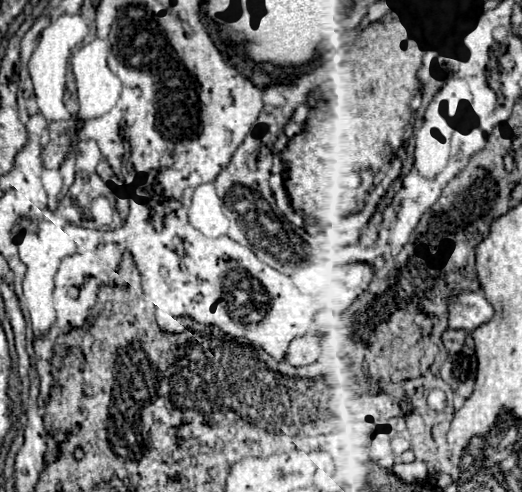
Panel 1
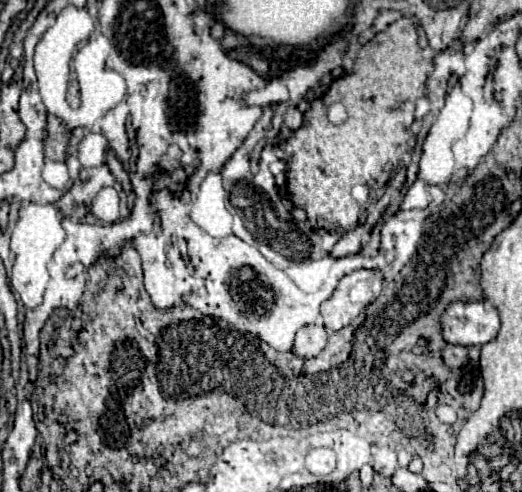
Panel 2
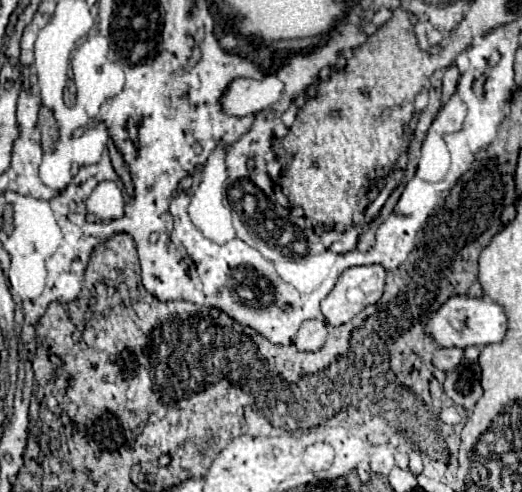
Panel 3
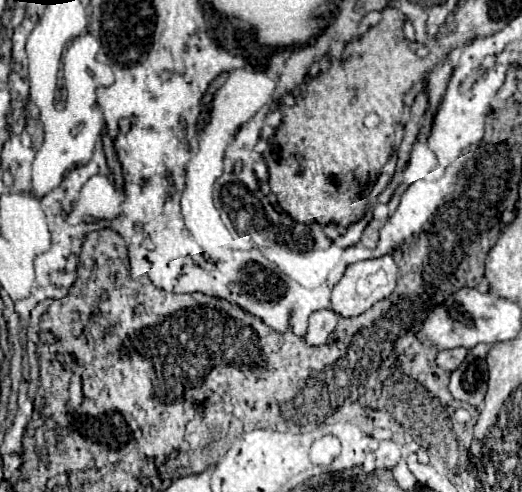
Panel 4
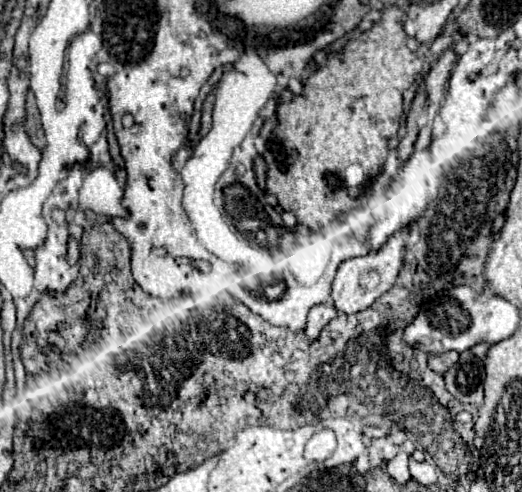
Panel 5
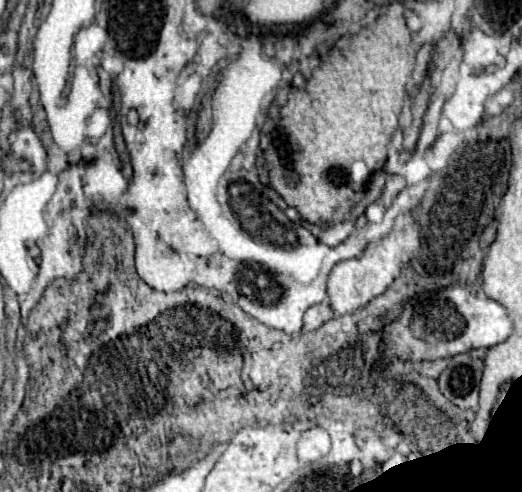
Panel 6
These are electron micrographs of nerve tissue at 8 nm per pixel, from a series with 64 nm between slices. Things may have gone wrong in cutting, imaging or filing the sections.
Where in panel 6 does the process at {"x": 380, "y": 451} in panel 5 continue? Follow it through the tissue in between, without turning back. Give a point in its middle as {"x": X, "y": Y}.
{"x": 373, "y": 451}

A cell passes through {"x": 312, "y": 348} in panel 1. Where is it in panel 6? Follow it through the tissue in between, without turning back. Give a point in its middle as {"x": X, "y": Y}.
{"x": 317, "y": 314}

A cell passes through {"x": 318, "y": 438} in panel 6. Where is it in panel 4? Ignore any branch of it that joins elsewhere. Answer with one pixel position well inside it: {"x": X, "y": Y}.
{"x": 325, "y": 452}

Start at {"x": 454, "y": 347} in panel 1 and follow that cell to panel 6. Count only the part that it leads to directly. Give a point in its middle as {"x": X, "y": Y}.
{"x": 431, "y": 370}

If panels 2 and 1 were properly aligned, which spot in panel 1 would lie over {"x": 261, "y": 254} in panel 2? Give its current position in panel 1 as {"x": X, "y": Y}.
{"x": 255, "y": 256}

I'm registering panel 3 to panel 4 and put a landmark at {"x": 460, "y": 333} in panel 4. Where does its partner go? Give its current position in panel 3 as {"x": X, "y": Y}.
{"x": 452, "y": 336}

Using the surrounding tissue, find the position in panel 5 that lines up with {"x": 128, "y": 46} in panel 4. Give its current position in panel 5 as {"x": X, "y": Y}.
{"x": 131, "y": 46}

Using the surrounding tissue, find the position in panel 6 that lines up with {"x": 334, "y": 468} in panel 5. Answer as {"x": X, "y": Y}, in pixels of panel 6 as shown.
{"x": 329, "y": 471}

